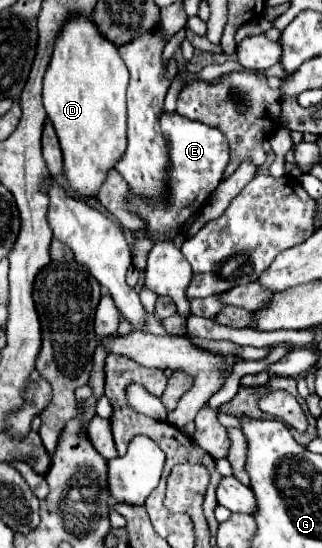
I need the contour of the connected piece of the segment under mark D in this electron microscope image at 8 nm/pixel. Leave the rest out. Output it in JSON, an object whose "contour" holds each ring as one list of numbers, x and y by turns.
{"contour":[[76,16,68,20,60,36,56,38,54,54,44,76,44,108,60,140,64,176,70,188,82,198,98,196,100,186,104,184,110,168,114,168,126,152,126,86,128,70,122,58,118,56,118,48,96,30,90,18]]}

